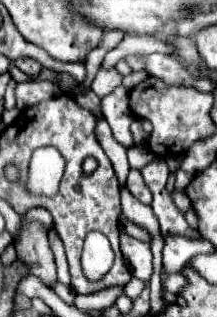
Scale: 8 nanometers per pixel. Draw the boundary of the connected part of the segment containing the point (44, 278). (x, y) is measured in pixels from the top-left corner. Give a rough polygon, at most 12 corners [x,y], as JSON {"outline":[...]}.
{"outline":[[22,225],[18,259],[46,287],[56,283],[54,255],[42,227]]}

